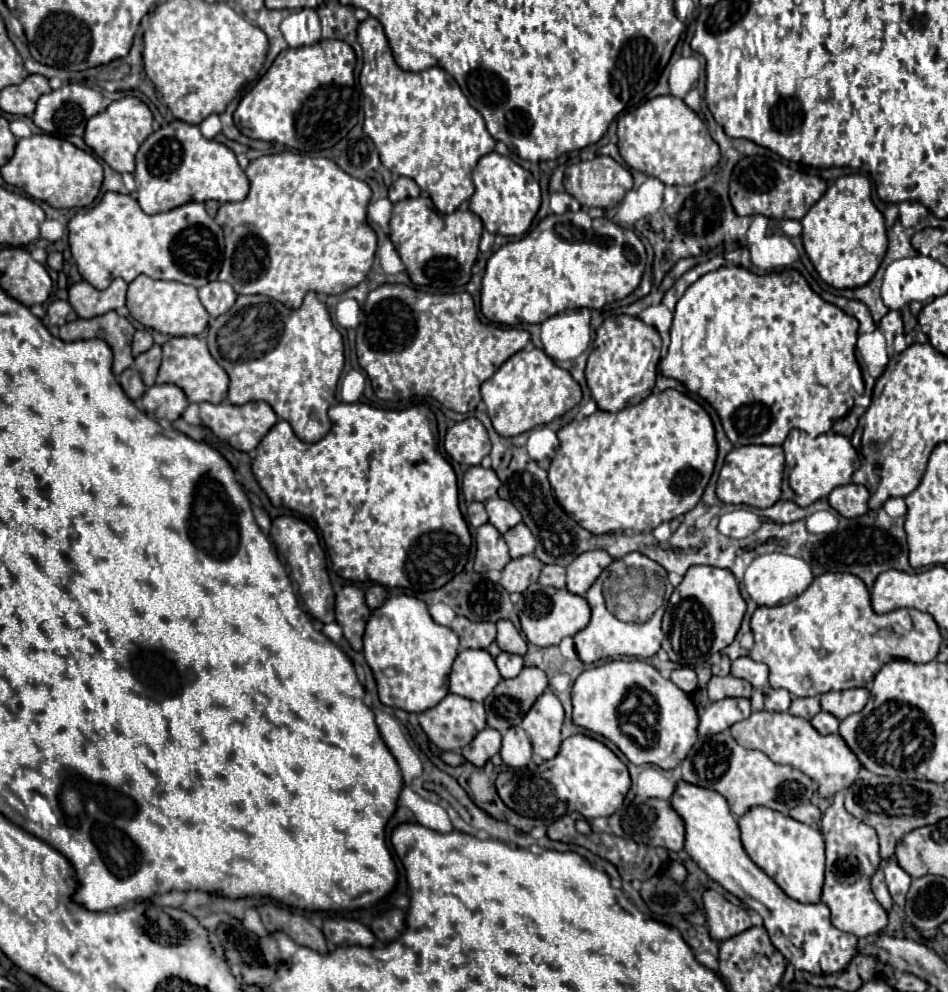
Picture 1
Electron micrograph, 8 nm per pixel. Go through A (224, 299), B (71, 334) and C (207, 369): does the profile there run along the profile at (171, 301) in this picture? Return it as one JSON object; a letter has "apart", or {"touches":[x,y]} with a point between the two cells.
{"A":{"touches":[203,305]},"B":{"touches":[130,318]},"C":{"touches":[187,335]}}

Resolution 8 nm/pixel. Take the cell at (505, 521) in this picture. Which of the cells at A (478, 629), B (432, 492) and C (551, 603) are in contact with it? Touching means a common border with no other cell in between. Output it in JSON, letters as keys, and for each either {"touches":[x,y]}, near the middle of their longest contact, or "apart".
{"A":"apart","B":"apart","C":"apart"}

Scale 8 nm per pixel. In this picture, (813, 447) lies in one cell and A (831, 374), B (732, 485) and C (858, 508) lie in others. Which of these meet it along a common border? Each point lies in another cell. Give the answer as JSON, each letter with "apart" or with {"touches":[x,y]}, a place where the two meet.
{"A":{"touches":[805,432]},"B":{"touches":[784,470]},"C":{"touches":[837,487]}}

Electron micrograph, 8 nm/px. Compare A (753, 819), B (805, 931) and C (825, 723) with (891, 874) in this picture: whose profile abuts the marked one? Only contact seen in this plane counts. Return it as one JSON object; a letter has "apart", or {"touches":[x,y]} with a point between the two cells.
{"A":"apart","B":"apart","C":"apart"}

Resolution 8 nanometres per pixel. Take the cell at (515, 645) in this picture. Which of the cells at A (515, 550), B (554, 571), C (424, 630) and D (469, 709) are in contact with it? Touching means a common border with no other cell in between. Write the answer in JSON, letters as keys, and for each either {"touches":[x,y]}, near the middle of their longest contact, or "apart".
{"A":"apart","B":"apart","C":"apart","D":"apart"}

